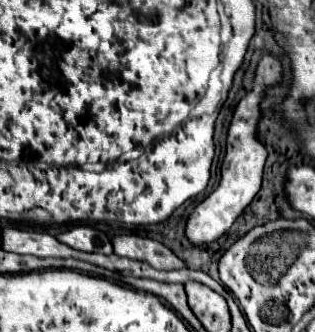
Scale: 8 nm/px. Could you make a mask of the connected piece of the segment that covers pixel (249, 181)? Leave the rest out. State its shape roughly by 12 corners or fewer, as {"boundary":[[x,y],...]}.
{"boundary":[[265,55],[227,131],[219,187],[185,223],[191,245],[217,241],[261,189],[267,149],[257,103],[281,81]]}

